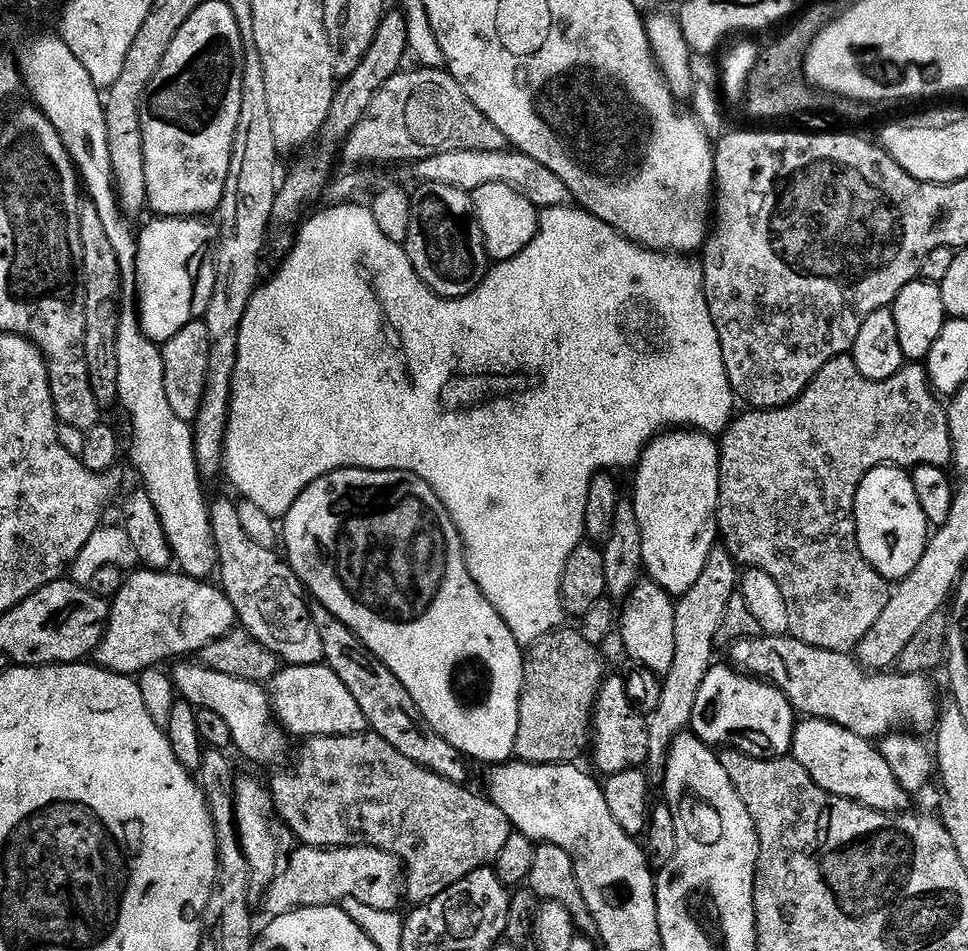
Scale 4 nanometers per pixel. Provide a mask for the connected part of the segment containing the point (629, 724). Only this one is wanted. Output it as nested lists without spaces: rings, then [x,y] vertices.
[[[609,675],[600,685],[590,729],[590,756],[596,763],[595,771],[605,777],[647,765],[648,722],[643,712],[637,712],[626,694],[625,677]]]

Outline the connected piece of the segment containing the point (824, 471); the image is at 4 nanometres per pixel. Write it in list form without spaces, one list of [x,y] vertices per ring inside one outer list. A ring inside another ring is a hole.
[[[851,355],[839,356],[830,362],[826,362],[826,366],[822,366],[822,370],[818,370],[818,374],[810,382],[808,389],[798,397],[793,404],[787,404],[784,408],[765,408],[763,410],[744,410],[744,412],[735,417],[728,429],[719,437],[720,445],[720,505],[716,511],[716,522],[718,525],[719,535],[722,537],[723,547],[727,548],[728,553],[736,559],[737,565],[747,566],[748,568],[761,568],[766,574],[770,574],[770,578],[774,578],[774,582],[778,583],[778,588],[782,592],[782,596],[786,601],[787,610],[790,612],[789,633],[795,640],[806,642],[808,645],[818,646],[819,649],[834,650],[836,653],[853,653],[860,644],[862,638],[870,632],[870,627],[878,622],[879,615],[886,608],[886,603],[889,602],[891,596],[891,585],[883,576],[879,576],[869,563],[866,562],[865,556],[860,553],[860,547],[856,541],[856,491],[862,482],[862,478],[866,478],[866,474],[870,474],[870,470],[875,468],[883,468],[891,466],[894,468],[911,469],[913,465],[925,464],[926,466],[938,466],[942,469],[947,469],[952,462],[952,447],[950,446],[950,434],[948,433],[948,409],[942,403],[941,397],[933,392],[932,384],[928,380],[928,370],[923,363],[908,362],[901,368],[898,374],[894,374],[894,378],[886,378],[885,380],[871,380],[866,378],[858,370],[858,366],[852,360]]]

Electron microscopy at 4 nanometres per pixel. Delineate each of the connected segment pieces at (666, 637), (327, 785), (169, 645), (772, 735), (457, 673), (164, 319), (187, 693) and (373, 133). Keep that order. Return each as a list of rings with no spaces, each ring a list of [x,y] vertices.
[[[650,578],[641,579],[623,601],[618,612],[618,636],[624,643],[624,652],[641,668],[648,668],[657,676],[668,675],[670,666],[674,666],[674,614],[676,600],[662,586]]]
[[[365,730],[354,734],[353,736],[314,736],[300,748],[300,753],[296,756],[296,765],[288,768],[285,772],[276,772],[270,779],[270,791],[272,801],[276,806],[276,815],[282,821],[283,827],[288,828],[297,836],[301,845],[308,845],[314,848],[342,848],[342,847],[358,847],[360,845],[368,845],[376,847],[378,850],[388,851],[392,855],[400,857],[403,864],[403,883],[402,888],[413,901],[413,905],[419,906],[425,904],[427,900],[438,898],[438,894],[442,894],[446,890],[450,890],[450,886],[454,886],[454,882],[460,882],[462,879],[470,875],[474,870],[479,868],[487,868],[495,865],[498,854],[502,851],[502,846],[506,846],[506,838],[510,838],[513,834],[512,823],[506,818],[506,814],[502,814],[502,810],[498,810],[498,806],[494,806],[487,795],[471,792],[471,787],[463,784],[455,784],[446,778],[442,778],[438,774],[434,774],[430,770],[426,770],[422,766],[418,766],[414,762],[410,762],[410,758],[406,758],[406,754],[398,754],[398,750],[394,750],[394,746],[390,746],[390,742],[386,742],[386,738],[376,735],[371,730]]]
[[[136,570],[110,601],[108,628],[95,650],[94,660],[108,672],[135,677],[148,668],[163,665],[163,660],[188,658],[191,652],[198,654],[210,642],[227,636],[237,624],[230,598],[215,583],[195,580],[176,570]]]
[[[713,663],[711,670],[702,682],[702,690],[698,690],[698,699],[694,702],[690,731],[693,736],[709,746],[735,748],[750,758],[759,760],[779,760],[787,757],[792,751],[792,739],[798,723],[798,713],[791,702],[776,687],[766,680],[747,675],[727,663]]]
[[[343,468],[326,474],[315,480],[282,517],[282,548],[289,566],[310,593],[311,599],[326,606],[326,610],[330,610],[330,614],[334,614],[338,622],[350,626],[350,630],[356,632],[358,639],[396,675],[402,686],[406,686],[428,725],[442,738],[446,738],[450,746],[457,748],[460,755],[468,757],[469,761],[481,760],[482,763],[488,764],[487,766],[506,764],[513,759],[518,738],[518,706],[524,685],[526,656],[522,651],[522,645],[514,638],[510,626],[506,626],[500,612],[494,610],[494,606],[490,606],[490,602],[474,582],[466,566],[462,538],[446,506],[442,506],[438,494],[434,494],[430,485],[422,482],[422,478],[418,478],[412,472],[375,472],[365,468]]]
[[[152,218],[138,232],[136,294],[140,325],[148,337],[163,346],[178,330],[202,318],[210,306],[216,281],[214,259],[220,229],[204,218]]]
[[[192,662],[177,663],[177,668],[170,672],[179,699],[190,702],[197,710],[214,710],[214,714],[218,714],[218,718],[230,726],[232,748],[240,751],[246,759],[253,760],[256,764],[278,763],[288,752],[289,737],[273,713],[265,685],[230,678],[230,674],[218,674],[218,670],[210,670],[199,662],[188,663]]]
[[[413,67],[413,72],[401,70],[394,78],[374,94],[374,102],[370,102],[370,110],[354,126],[348,141],[344,143],[342,156],[345,156],[352,164],[360,164],[365,160],[368,164],[388,164],[391,160],[410,160],[410,162],[422,161],[434,155],[446,154],[450,151],[478,151],[478,152],[502,152],[505,151],[506,141],[500,130],[494,126],[466,98],[462,86],[444,68]]]

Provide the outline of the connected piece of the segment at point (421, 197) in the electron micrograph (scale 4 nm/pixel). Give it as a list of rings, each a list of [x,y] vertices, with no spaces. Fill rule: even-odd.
[[[421,183],[419,187],[417,192],[411,193],[412,213],[406,251],[414,270],[420,275],[426,287],[440,296],[447,296],[449,300],[456,300],[460,296],[473,292],[488,273],[490,261],[482,226],[478,226],[474,202],[467,191],[456,186],[429,183]]]

